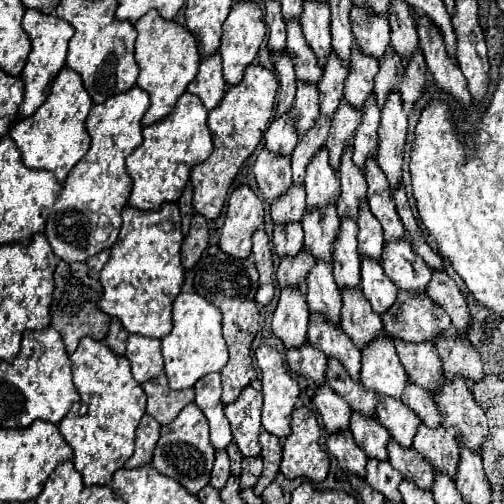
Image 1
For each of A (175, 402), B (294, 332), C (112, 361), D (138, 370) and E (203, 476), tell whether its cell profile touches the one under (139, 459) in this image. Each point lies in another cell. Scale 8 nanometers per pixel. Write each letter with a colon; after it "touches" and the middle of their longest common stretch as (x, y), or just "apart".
A: touches (153, 418)
B: apart
C: touches (134, 440)
D: apart
E: touches (156, 444)

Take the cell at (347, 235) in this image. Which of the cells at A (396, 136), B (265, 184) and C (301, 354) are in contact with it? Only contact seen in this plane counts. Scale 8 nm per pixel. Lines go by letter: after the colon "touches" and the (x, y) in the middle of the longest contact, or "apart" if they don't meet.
A: apart
B: apart
C: apart

